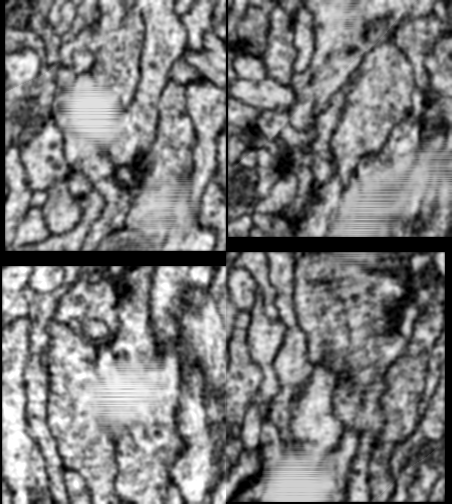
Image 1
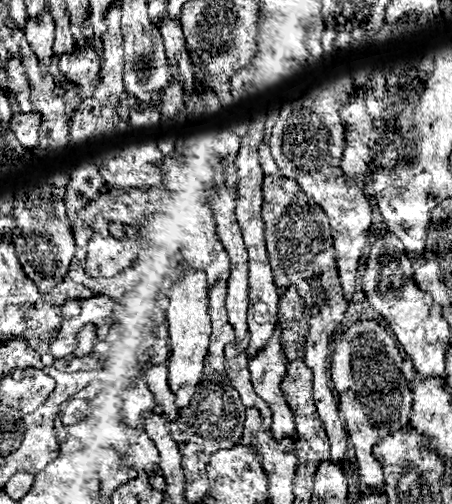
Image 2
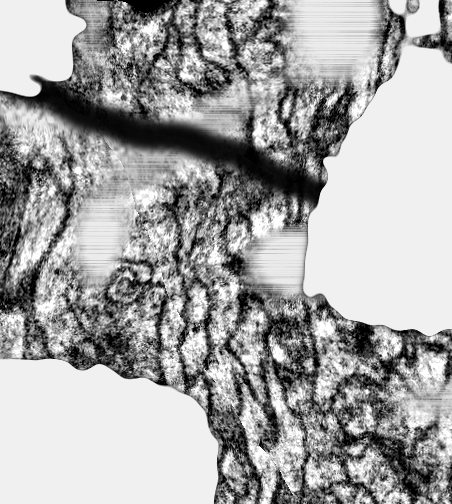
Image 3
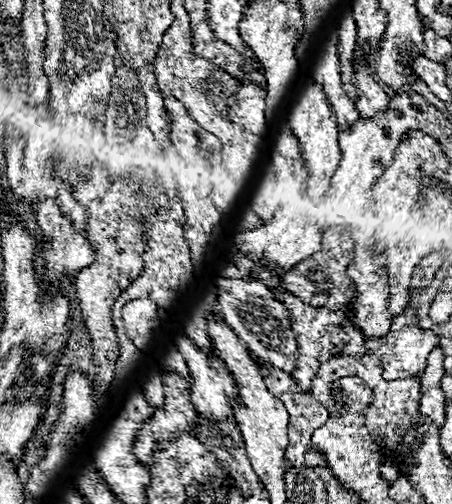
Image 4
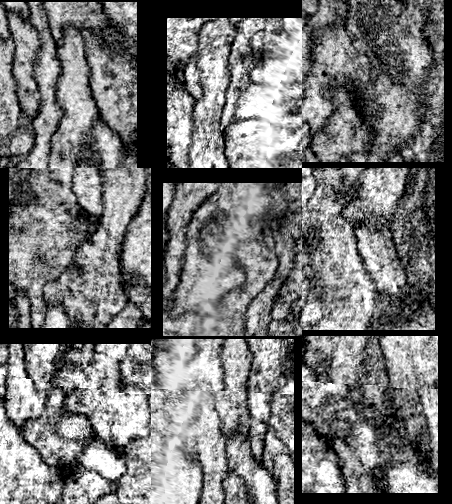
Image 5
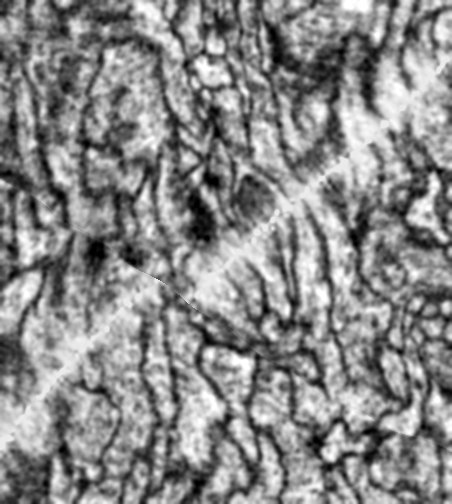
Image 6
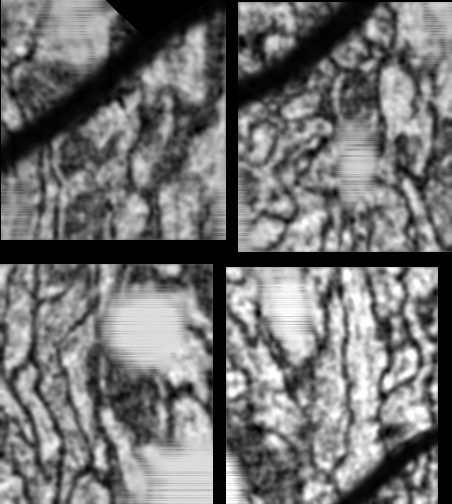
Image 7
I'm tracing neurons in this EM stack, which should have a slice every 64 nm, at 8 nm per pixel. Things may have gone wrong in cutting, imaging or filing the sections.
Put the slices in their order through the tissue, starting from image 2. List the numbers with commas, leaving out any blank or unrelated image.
2, 7, 4, 3, 5, 6, 1

